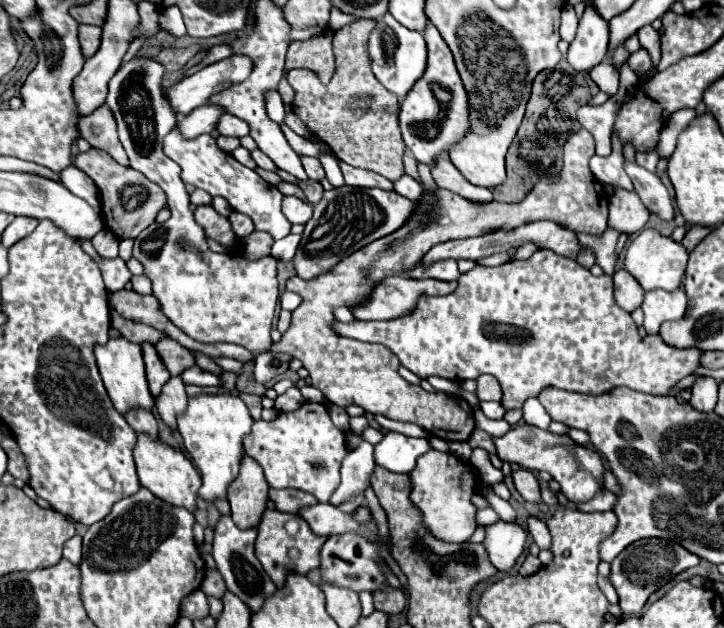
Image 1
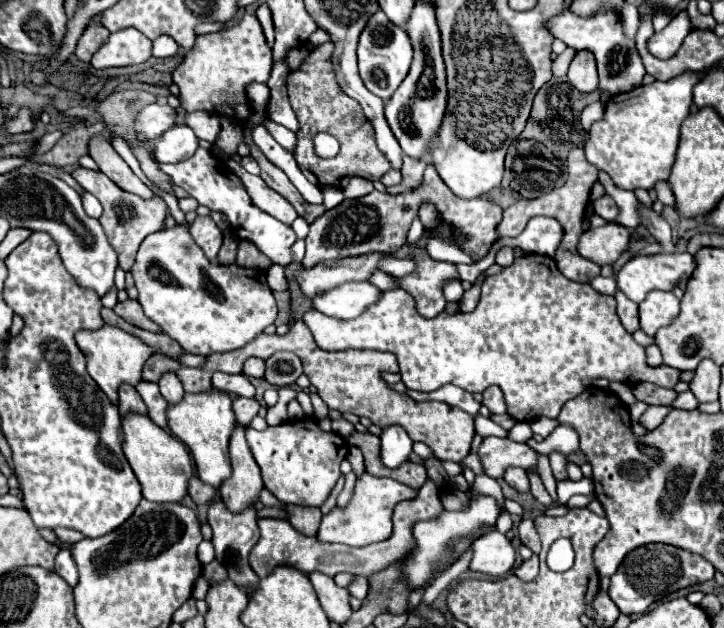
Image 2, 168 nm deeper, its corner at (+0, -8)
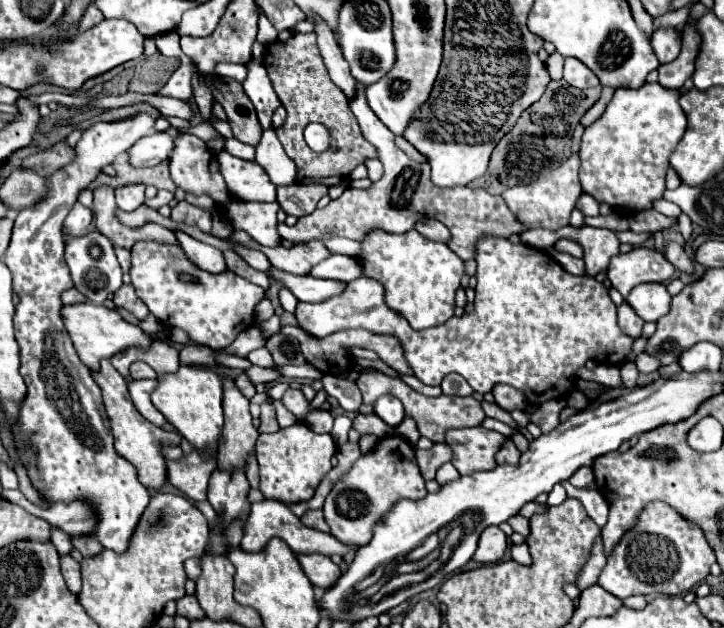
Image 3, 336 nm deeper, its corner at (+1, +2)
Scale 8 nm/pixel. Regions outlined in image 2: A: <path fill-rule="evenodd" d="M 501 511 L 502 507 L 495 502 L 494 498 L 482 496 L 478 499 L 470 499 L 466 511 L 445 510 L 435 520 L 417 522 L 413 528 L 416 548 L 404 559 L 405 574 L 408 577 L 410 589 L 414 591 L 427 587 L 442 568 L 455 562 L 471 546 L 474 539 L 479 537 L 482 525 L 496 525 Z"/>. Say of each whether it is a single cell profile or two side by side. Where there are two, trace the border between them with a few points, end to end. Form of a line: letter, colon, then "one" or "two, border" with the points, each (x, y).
A: one

